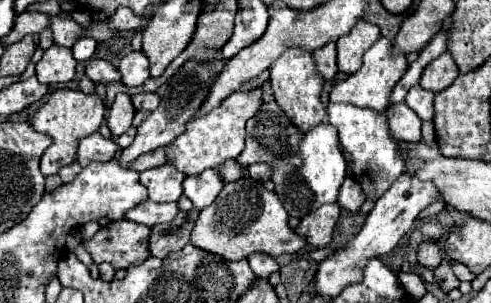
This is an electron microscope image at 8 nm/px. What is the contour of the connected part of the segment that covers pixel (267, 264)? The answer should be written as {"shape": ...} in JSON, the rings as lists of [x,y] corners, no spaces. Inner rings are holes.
{"shape":[[[251,254],[249,256],[249,266],[259,278],[269,278],[273,272],[279,272],[279,264],[267,256],[267,254]]]}

